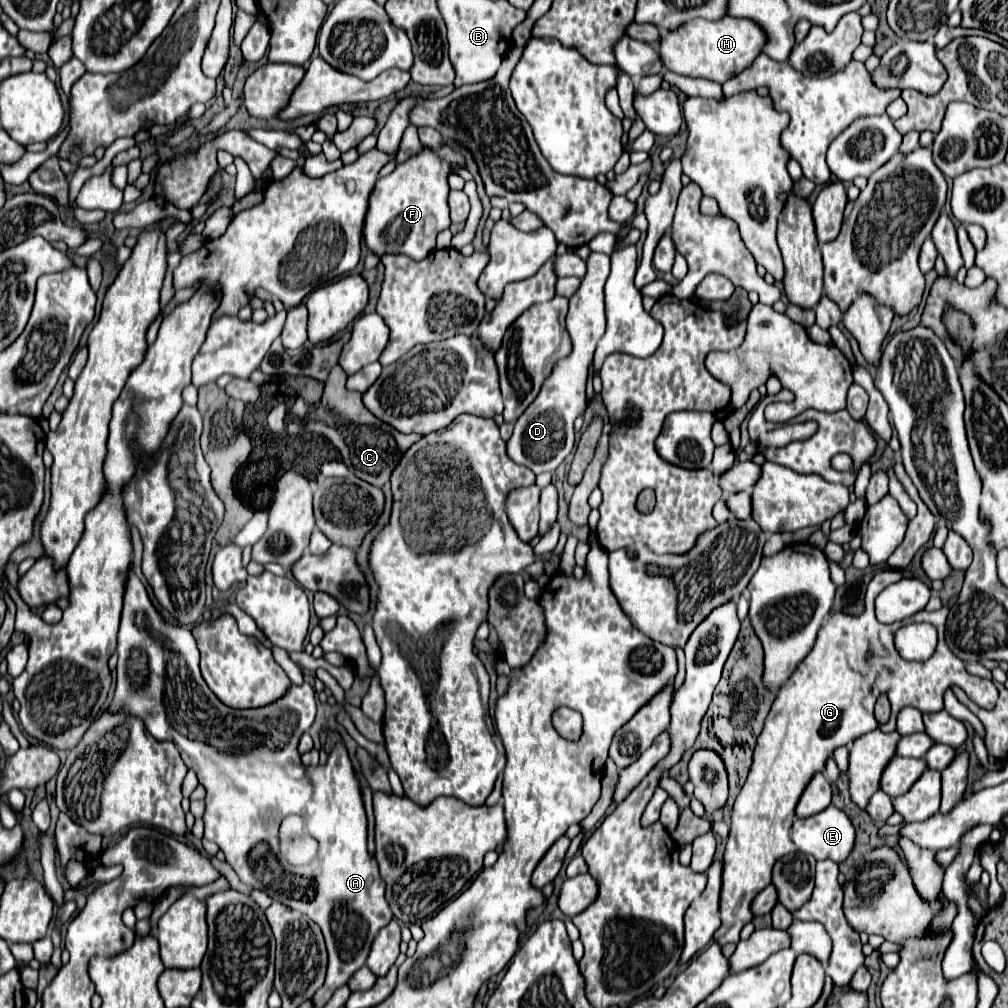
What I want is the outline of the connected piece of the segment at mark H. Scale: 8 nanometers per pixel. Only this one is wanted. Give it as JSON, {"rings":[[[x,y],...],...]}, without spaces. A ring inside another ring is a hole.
{"rings":[[[724,17],[720,21],[704,21],[692,19],[684,27],[662,37],[660,57],[664,65],[686,77],[702,77],[716,83],[724,83],[744,69],[748,69],[754,59],[764,51],[768,43],[766,31],[752,19],[742,17]]]}

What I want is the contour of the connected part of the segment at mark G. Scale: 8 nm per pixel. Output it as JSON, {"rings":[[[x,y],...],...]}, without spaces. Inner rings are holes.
{"rings":[[[874,579],[868,585],[866,611],[862,615],[830,612],[812,651],[796,667],[788,683],[780,687],[764,729],[756,739],[748,779],[734,801],[722,871],[722,925],[714,933],[714,941],[720,947],[740,941],[742,927],[754,919],[752,899],[772,883],[776,861],[788,853],[796,853],[796,845],[790,839],[790,829],[796,821],[796,805],[812,777],[820,773],[834,755],[834,749],[844,747],[874,729],[884,733],[896,731],[896,715],[902,707],[916,707],[922,713],[940,711],[942,695],[950,685],[962,687],[966,695],[984,709],[996,705],[998,689],[994,681],[968,675],[964,661],[946,647],[946,617],[948,607],[942,607],[936,613],[918,611],[912,619],[902,623],[880,623],[874,617]],[[920,621],[938,629],[940,645],[928,661],[906,661],[894,647],[894,633],[904,625]],[[870,651],[872,657],[868,657]],[[880,695],[886,695],[892,705],[892,715],[886,725],[878,725],[874,719],[874,705]]]}

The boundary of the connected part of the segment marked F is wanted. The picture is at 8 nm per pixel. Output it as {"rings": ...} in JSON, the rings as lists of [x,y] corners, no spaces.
{"rings":[[[448,145],[436,151],[424,147],[420,155],[396,165],[388,177],[376,181],[362,225],[362,239],[370,253],[378,257],[390,253],[424,259],[432,249],[436,249],[436,235],[450,227],[446,177],[452,163],[464,165],[462,157],[456,155]]]}

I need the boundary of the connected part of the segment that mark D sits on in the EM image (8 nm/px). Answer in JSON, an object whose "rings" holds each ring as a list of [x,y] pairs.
{"rings":[[[592,253],[586,261],[588,273],[582,279],[580,289],[570,297],[570,311],[566,317],[566,327],[572,337],[572,353],[568,359],[556,363],[540,395],[532,401],[528,411],[520,415],[514,425],[514,433],[506,443],[508,457],[514,463],[520,463],[532,469],[536,475],[554,473],[556,467],[568,457],[574,447],[574,419],[582,415],[586,407],[586,377],[588,365],[592,361],[598,339],[604,335],[606,317],[604,317],[604,283],[610,271],[610,257],[604,253]]]}

